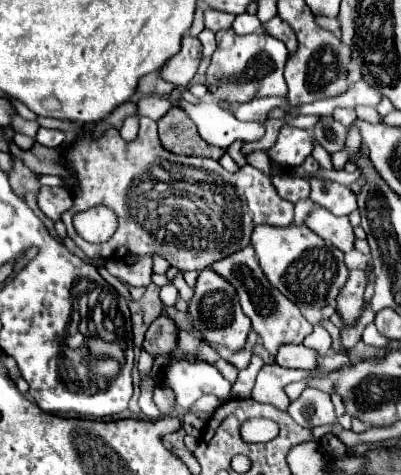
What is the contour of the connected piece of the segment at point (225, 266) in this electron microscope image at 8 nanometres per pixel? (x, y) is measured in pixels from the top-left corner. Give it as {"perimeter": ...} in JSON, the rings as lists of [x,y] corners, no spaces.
{"perimeter":[[[244,247],[242,251],[216,261],[210,269],[216,271],[220,277],[228,279],[228,283],[232,283],[232,287],[236,287],[242,311],[250,317],[252,329],[260,335],[260,339],[270,355],[276,355],[280,345],[302,343],[304,337],[312,331],[312,325],[302,317],[298,307],[290,299],[286,299],[280,291],[276,291],[276,287],[272,287],[268,283],[268,279],[264,277],[264,273],[256,261],[252,247]]]}

